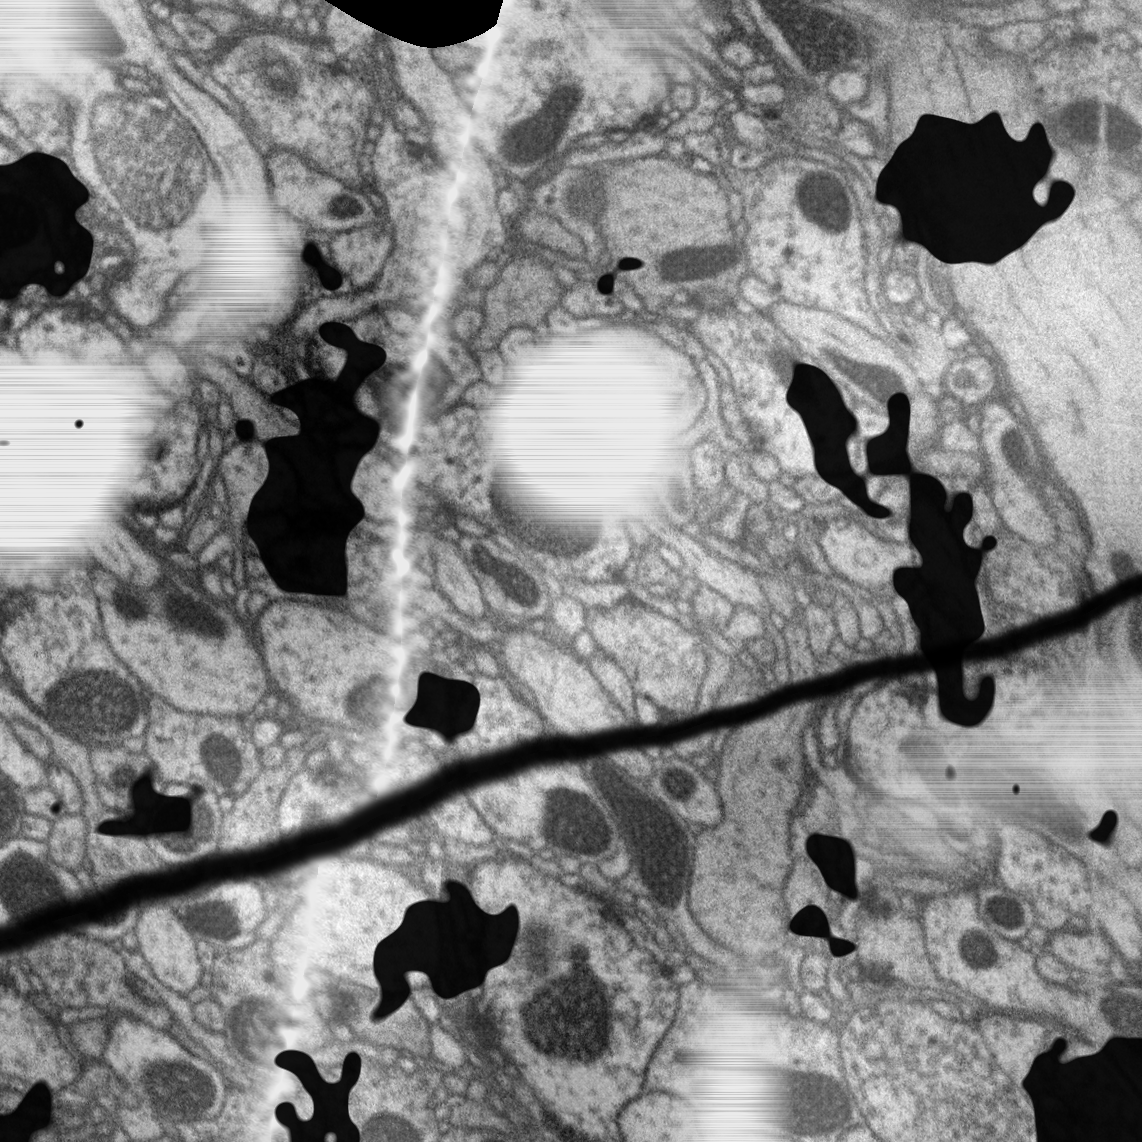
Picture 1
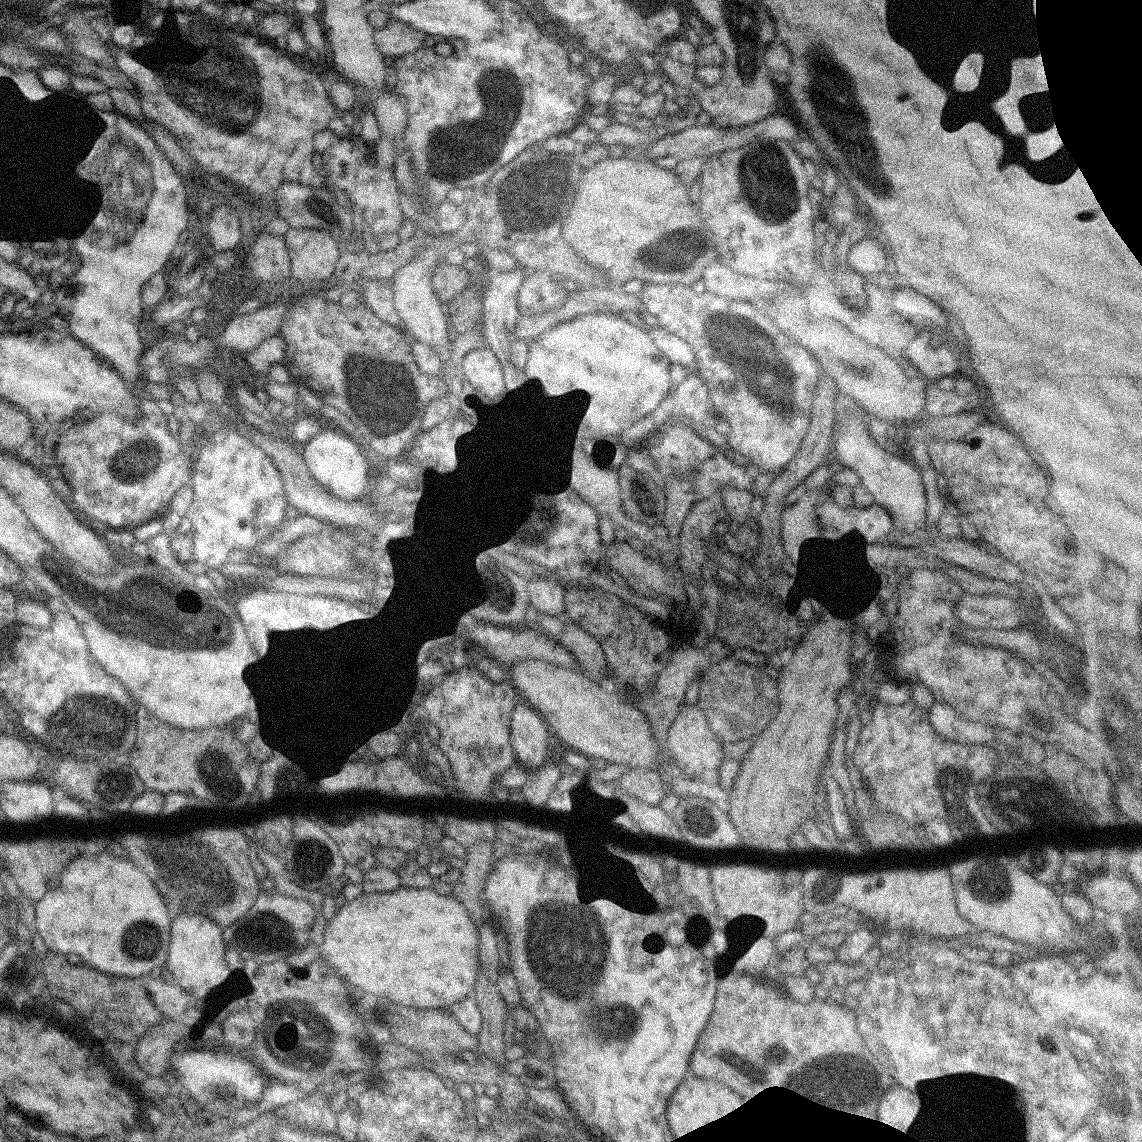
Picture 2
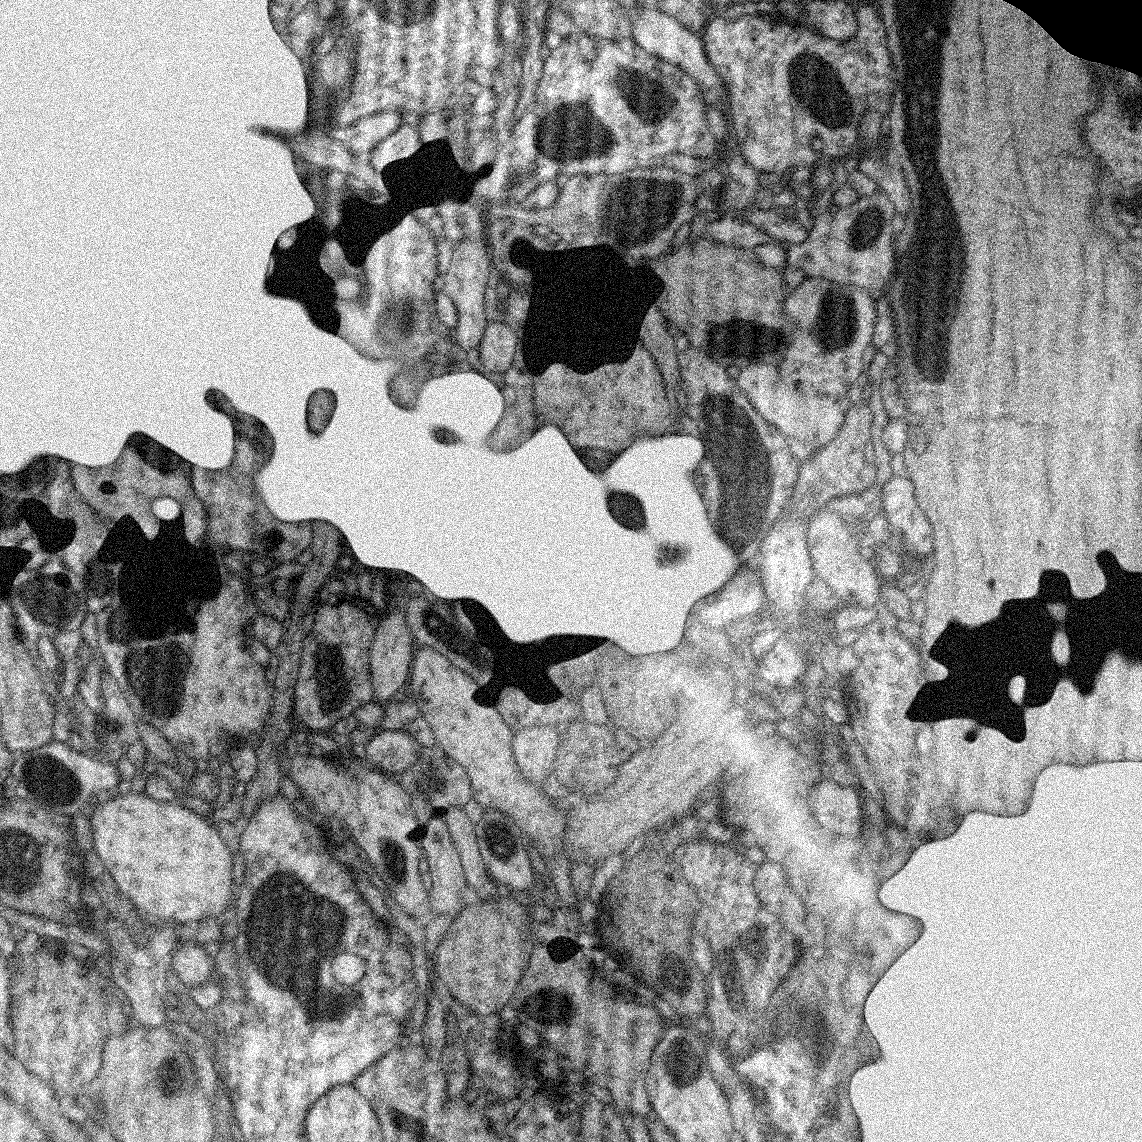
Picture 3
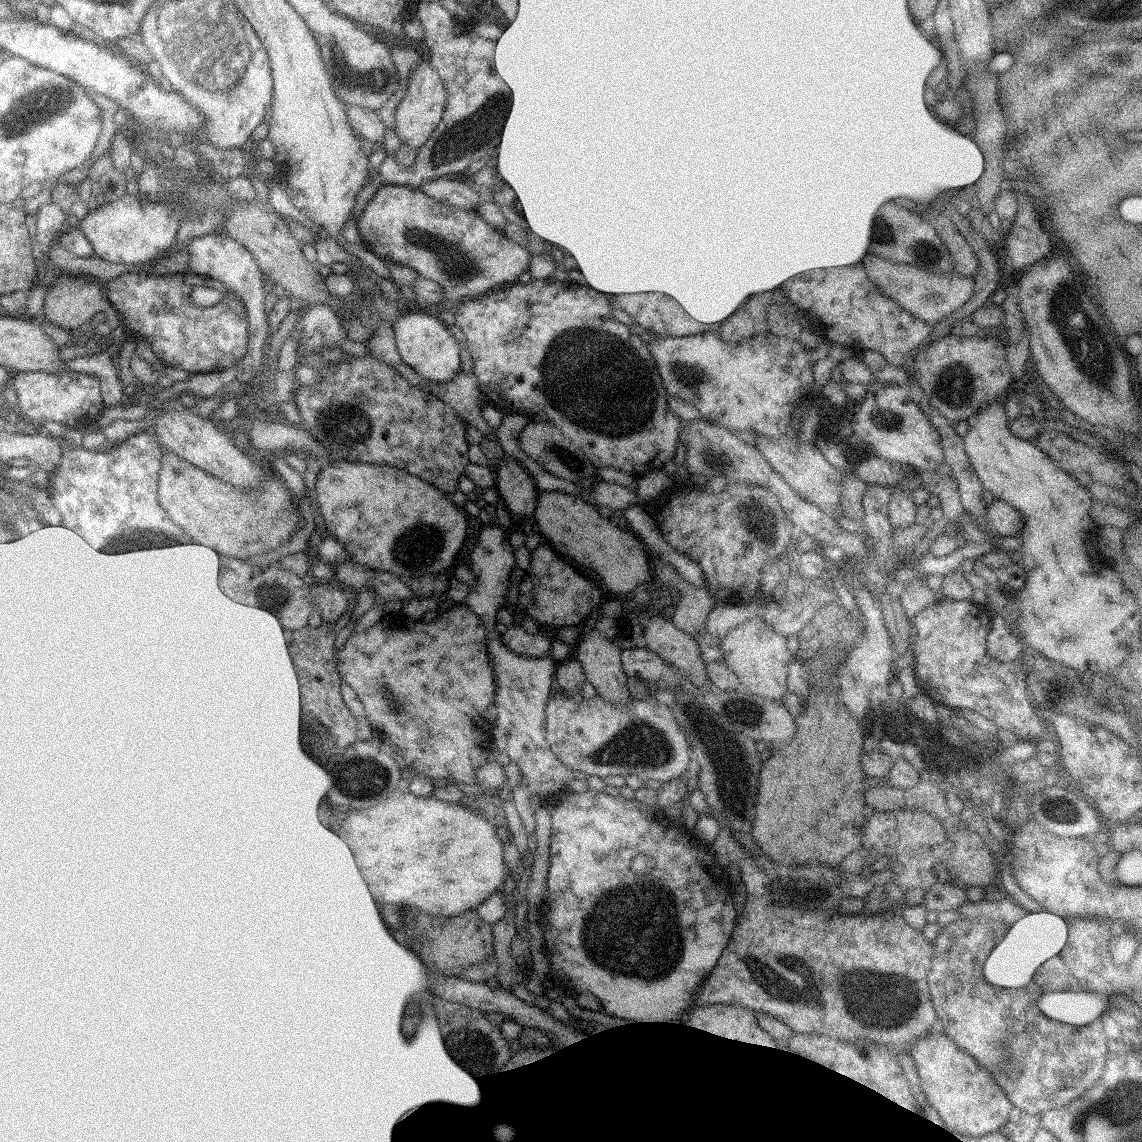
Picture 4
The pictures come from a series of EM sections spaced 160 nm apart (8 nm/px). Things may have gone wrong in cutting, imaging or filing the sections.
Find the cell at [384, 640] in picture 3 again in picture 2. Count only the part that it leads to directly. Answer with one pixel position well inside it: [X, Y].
[528, 730]

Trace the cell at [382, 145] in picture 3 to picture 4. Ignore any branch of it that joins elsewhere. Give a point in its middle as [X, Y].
[419, 114]

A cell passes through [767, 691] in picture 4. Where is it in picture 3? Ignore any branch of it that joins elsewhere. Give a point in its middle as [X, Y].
[535, 748]

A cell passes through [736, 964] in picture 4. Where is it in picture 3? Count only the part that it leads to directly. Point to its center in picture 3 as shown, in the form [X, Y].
[408, 1089]

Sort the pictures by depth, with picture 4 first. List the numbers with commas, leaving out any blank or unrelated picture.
4, 1, 2, 3

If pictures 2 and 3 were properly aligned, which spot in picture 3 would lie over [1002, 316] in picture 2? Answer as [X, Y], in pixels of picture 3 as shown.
[975, 549]

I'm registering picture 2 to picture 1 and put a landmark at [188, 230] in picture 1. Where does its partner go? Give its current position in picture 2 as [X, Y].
[142, 243]

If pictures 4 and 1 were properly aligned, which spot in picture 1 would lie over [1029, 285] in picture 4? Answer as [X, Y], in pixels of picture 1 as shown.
[978, 408]

